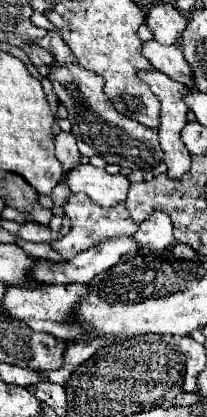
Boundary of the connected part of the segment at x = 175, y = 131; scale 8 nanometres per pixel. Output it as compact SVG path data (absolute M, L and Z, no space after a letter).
M151 69L151 71L141 71L139 75L149 87L151 91L157 95L157 99L161 101L161 117L159 117L159 143L161 143L161 149L165 153L163 161L167 163L167 173L169 177L177 179L181 177L187 169L189 169L189 163L191 163L191 155L187 153L187 147L183 145L183 139L181 139L181 129L185 127L187 123L187 105L183 103L183 97L185 93L189 93L191 89L187 89L187 85L179 83L179 81L173 81L171 77L167 77L165 73L157 71L157 69Z

